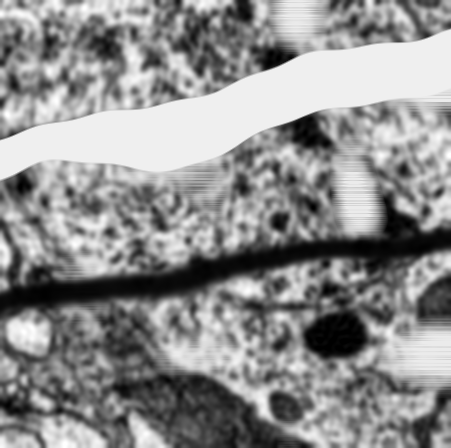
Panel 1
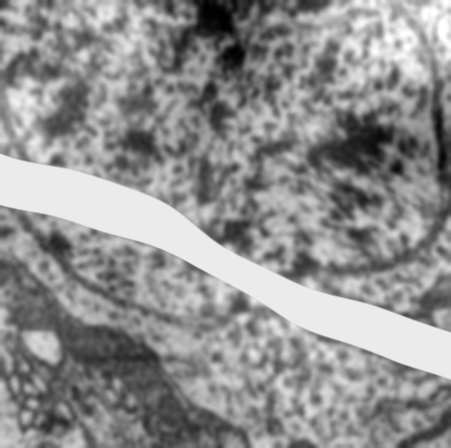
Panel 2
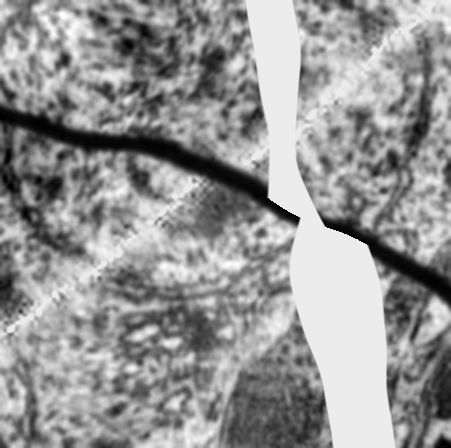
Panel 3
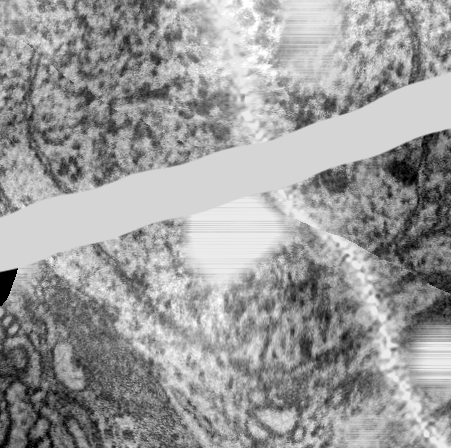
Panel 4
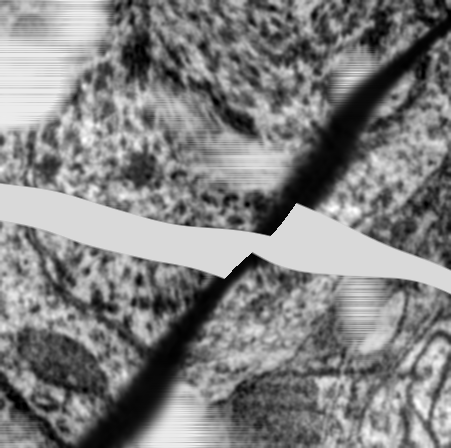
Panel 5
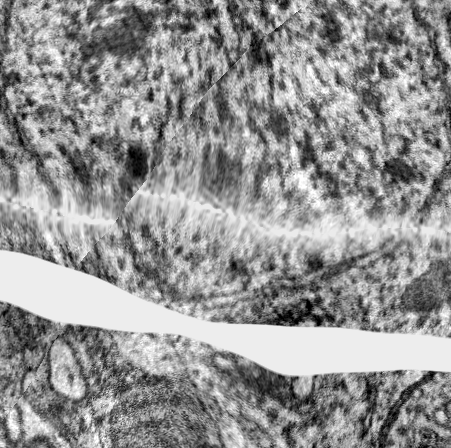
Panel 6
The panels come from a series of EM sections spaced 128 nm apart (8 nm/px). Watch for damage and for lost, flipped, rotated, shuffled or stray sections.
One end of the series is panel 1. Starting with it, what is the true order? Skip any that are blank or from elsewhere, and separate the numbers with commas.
1, 2, 4, 5, 6, 3

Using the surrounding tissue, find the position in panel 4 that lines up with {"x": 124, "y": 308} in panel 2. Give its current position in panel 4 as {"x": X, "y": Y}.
{"x": 197, "y": 353}

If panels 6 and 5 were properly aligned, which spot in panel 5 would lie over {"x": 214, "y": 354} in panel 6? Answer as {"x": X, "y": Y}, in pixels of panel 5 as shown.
{"x": 222, "y": 343}

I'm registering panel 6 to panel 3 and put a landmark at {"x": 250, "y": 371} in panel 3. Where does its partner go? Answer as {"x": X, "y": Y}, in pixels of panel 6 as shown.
{"x": 178, "y": 382}

